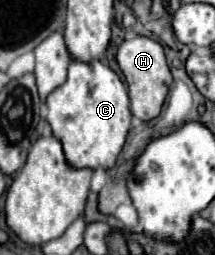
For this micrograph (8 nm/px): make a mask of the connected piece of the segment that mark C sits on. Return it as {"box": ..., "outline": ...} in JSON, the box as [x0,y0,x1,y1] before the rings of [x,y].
{"box":[46,61,132,169],"outline":[[[76,61],[68,67],[68,79],[56,87],[46,99],[46,121],[54,137],[62,141],[66,161],[74,167],[110,169],[126,143],[126,133],[132,121],[128,109],[128,91],[122,79],[102,61]]]}

